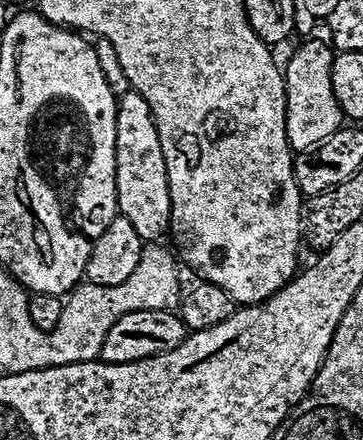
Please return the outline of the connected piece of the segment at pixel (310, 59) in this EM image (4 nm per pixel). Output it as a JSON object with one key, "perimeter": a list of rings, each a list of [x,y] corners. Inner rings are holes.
{"perimeter":[[[311,36],[296,48],[285,62],[287,99],[285,100],[285,132],[292,151],[302,152],[319,146],[344,125],[343,110],[337,104],[337,96],[331,83],[331,65],[335,62],[332,47],[326,41],[318,42]]]}

